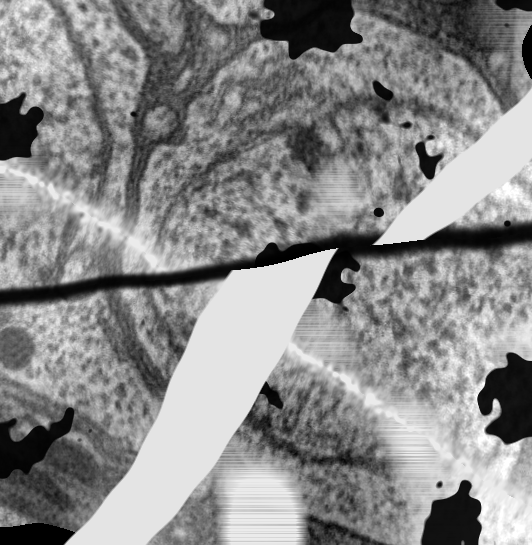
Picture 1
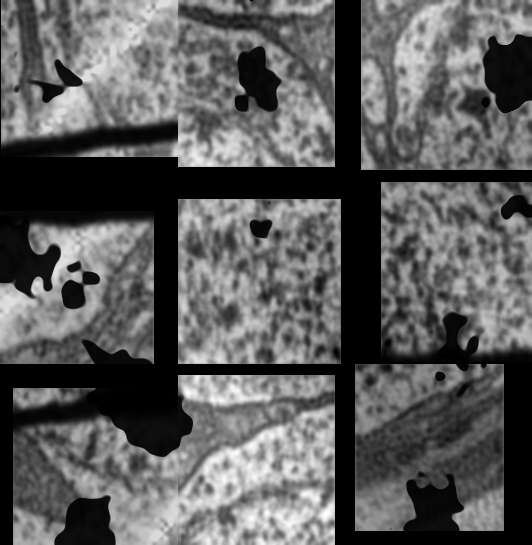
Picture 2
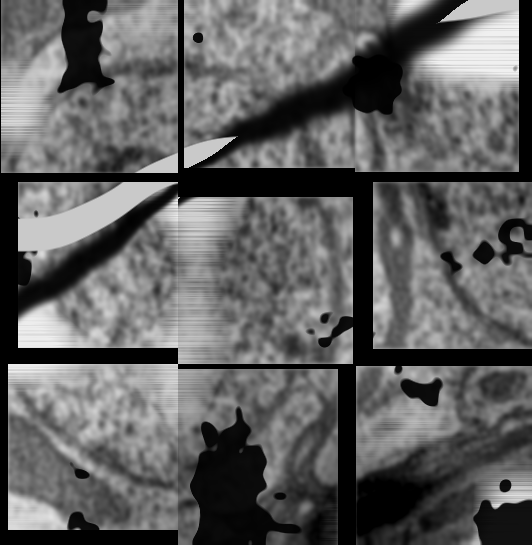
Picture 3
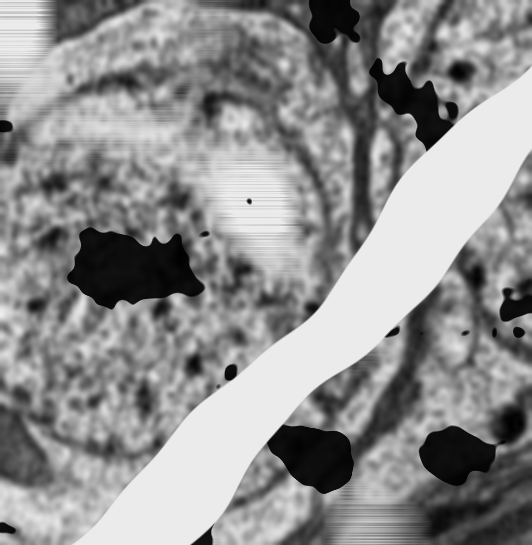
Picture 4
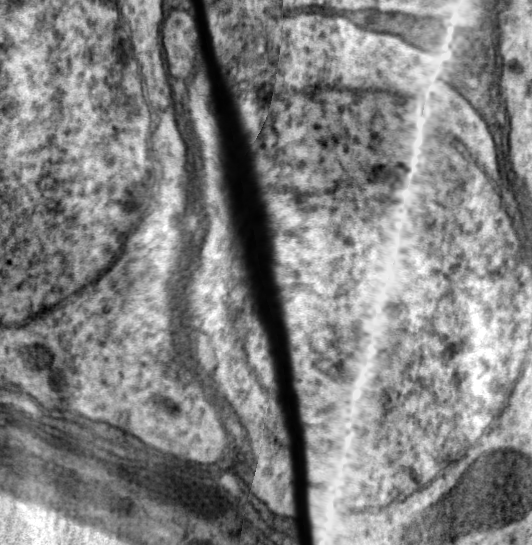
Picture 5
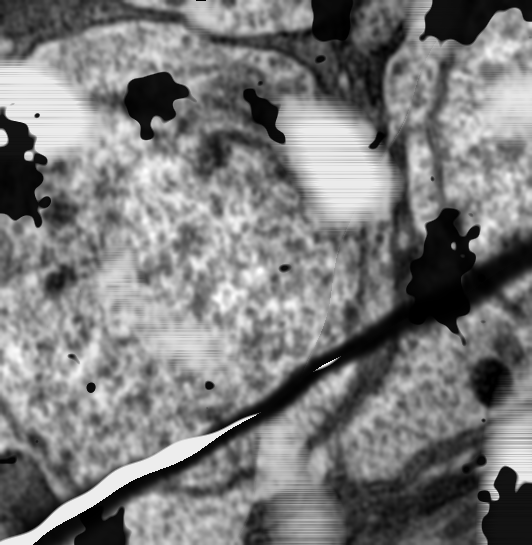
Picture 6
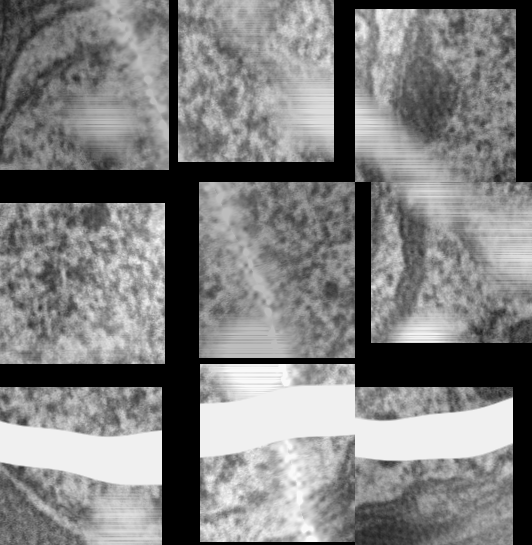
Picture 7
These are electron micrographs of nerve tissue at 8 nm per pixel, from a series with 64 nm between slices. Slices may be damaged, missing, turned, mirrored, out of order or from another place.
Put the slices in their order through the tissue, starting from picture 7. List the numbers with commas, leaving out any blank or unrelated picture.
7, 3, 5, 2, 4, 6, 1

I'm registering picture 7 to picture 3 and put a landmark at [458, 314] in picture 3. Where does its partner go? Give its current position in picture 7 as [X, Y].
[466, 265]

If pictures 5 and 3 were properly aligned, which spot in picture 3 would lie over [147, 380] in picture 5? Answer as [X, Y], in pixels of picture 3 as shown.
[400, 406]

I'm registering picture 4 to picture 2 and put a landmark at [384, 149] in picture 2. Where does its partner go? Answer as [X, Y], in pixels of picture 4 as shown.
[366, 114]

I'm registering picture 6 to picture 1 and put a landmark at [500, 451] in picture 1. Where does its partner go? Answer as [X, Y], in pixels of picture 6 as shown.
[65, 480]

